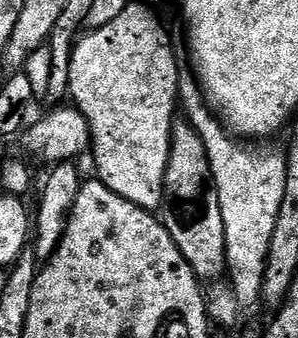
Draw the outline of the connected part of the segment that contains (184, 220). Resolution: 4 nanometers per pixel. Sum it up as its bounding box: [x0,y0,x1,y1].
[159,118,226,281]

